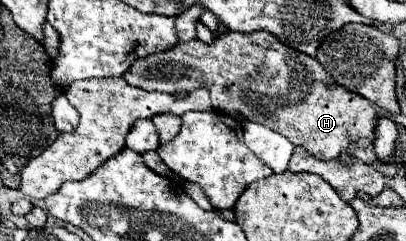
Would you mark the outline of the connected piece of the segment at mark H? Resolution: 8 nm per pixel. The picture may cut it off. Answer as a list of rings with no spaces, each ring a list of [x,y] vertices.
[[[222,31],[210,45],[200,39],[180,41],[168,51],[136,59],[124,75],[130,85],[146,91],[190,93],[206,87],[216,111],[242,113],[248,121],[284,135],[322,161],[336,159],[342,149],[350,149],[358,159],[374,157],[374,125],[386,113],[364,97],[334,85],[316,57],[284,45],[268,31]]]

